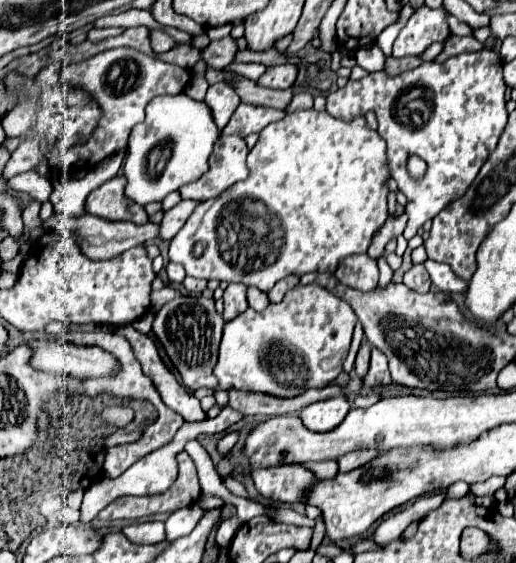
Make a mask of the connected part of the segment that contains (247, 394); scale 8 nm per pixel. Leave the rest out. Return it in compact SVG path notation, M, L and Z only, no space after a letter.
M330 385L330 387L324 387L322 391L306 391L306 395L298 395L294 399L278 399L278 397L254 393L254 391L230 391L230 407L236 411L242 411L244 415L278 417L278 415L296 413L310 403L316 403L334 395L344 395L342 387Z

